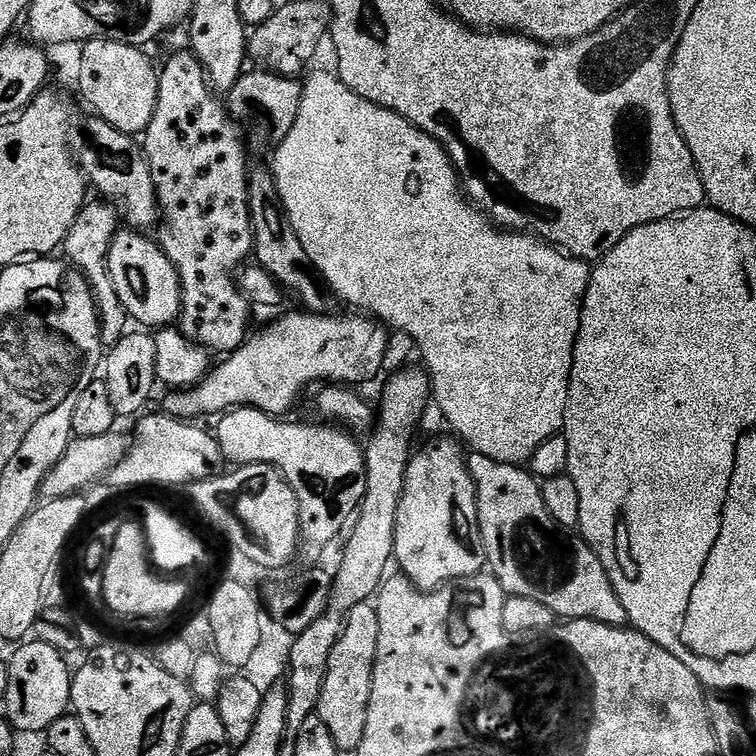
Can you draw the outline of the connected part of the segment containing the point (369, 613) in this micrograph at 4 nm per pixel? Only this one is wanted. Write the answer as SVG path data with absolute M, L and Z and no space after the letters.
M371 603L354 606L344 620L344 629L330 654L326 670L326 682L322 682L322 694L316 707L317 713L330 726L334 742L341 753L355 753L366 730L366 714L372 689L372 675L378 650L378 614Z

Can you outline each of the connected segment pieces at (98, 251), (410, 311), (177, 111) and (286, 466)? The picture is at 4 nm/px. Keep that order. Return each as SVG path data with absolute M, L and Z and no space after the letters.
M85 203L78 218L74 218L74 226L70 226L66 234L62 252L68 263L77 268L88 280L88 285L92 287L92 296L96 300L96 309L100 315L100 343L111 346L119 342L129 331L130 317L126 306L122 306L122 298L118 298L118 290L114 290L114 282L108 277L108 255L112 240L118 231L118 225L116 225L118 213L111 204L99 203Z
M335 71L316 72L309 80L303 81L303 86L298 122L294 122L294 130L290 130L290 134L286 134L286 138L275 149L276 161L270 164L270 171L276 179L275 195L297 232L299 241L305 247L310 262L322 277L323 283L328 283L346 303L353 304L356 307L353 309L379 320L389 329L397 328L398 331L405 332L416 343L416 348L424 359L423 367L432 383L435 407L436 404L440 407L449 426L457 432L453 433L472 452L494 458L494 462L527 465L538 448L564 427L574 346L592 268L585 261L565 254L535 235L505 230L493 224L473 201L471 204L463 196L465 193L462 191L462 181L452 159L433 136L426 134L421 128L415 128L409 120L402 118L394 110L386 110L364 97L359 97L356 90L342 83Z
M184 50L184 52L174 53L165 62L164 68L162 64L159 74L158 106L154 106L154 118L150 122L148 129L142 134L142 151L145 160L148 161L150 166L150 174L152 175L154 190L156 191L156 200L160 204L162 225L164 224L162 247L164 253L170 258L170 262L178 270L178 278L180 279L180 318L178 328L183 333L185 339L207 349L209 353L231 354L248 339L250 335L248 327L252 324L252 312L254 313L253 305L249 304L248 299L244 297L237 280L238 269L253 255L253 230L251 210L249 208L250 193L248 191L250 165L248 166L248 156L244 153L246 136L242 131L241 125L237 124L236 119L229 114L225 101L217 95L212 85L208 83L208 77L204 74L203 66L198 62L198 58L192 55L191 51Z
M242 408L231 409L219 417L215 421L216 428L214 427L214 435L218 446L222 450L225 461L231 462L233 465L243 466L246 464L269 464L275 468L280 469L282 475L287 477L288 485L294 490L294 498L298 502L298 522L300 523L300 544L302 545L302 552L309 556L310 561L316 562L320 555L331 546L335 540L338 540L340 531L342 530L345 517L348 517L349 513L353 513L356 508L359 508L362 498L366 494L366 466L364 465L364 448L362 447L353 433L339 427L333 426L328 422L319 422L320 424L280 424L284 422L274 422L273 417L269 416L266 412L259 412L257 408L250 408L245 411Z

